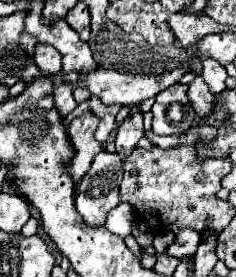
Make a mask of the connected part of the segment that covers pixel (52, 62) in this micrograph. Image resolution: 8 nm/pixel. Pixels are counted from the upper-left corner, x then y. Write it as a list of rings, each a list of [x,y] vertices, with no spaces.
[[[38,43],[36,49],[34,49],[34,63],[40,67],[42,73],[46,75],[54,75],[54,73],[60,73],[62,69],[62,63],[60,63],[60,53],[54,51],[54,47],[48,47],[48,45],[42,45]]]

